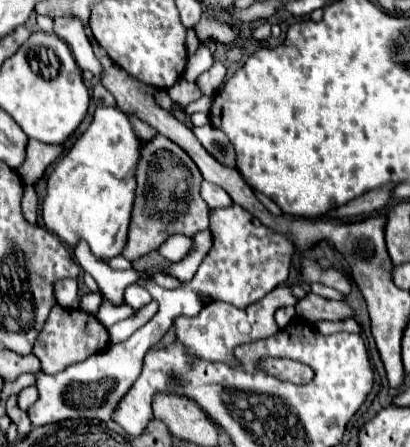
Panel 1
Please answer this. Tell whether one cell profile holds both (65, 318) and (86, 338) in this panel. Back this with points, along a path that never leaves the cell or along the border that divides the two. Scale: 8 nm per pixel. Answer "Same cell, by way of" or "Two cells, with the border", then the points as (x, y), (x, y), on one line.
Same cell, by way of (73, 331)

